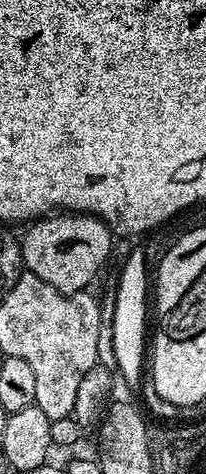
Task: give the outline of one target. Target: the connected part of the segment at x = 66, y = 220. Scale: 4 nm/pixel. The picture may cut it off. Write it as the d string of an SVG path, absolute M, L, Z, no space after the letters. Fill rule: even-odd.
M54 212L37 219L20 239L24 269L39 276L64 294L82 293L105 266L113 250L115 235L102 218L76 212Z

